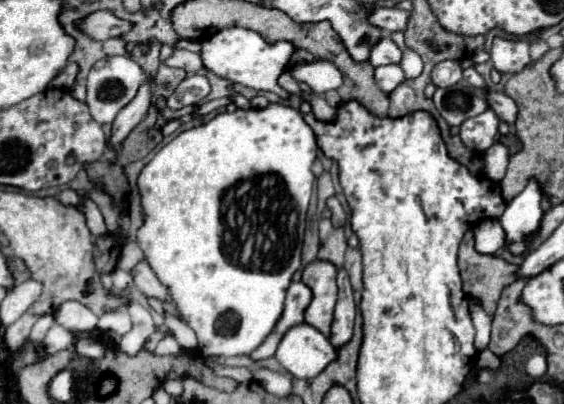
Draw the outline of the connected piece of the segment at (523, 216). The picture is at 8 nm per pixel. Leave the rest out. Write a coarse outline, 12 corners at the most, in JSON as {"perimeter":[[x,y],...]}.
{"perimeter":[[535,180],[499,218],[513,256],[541,228],[543,193]]}

